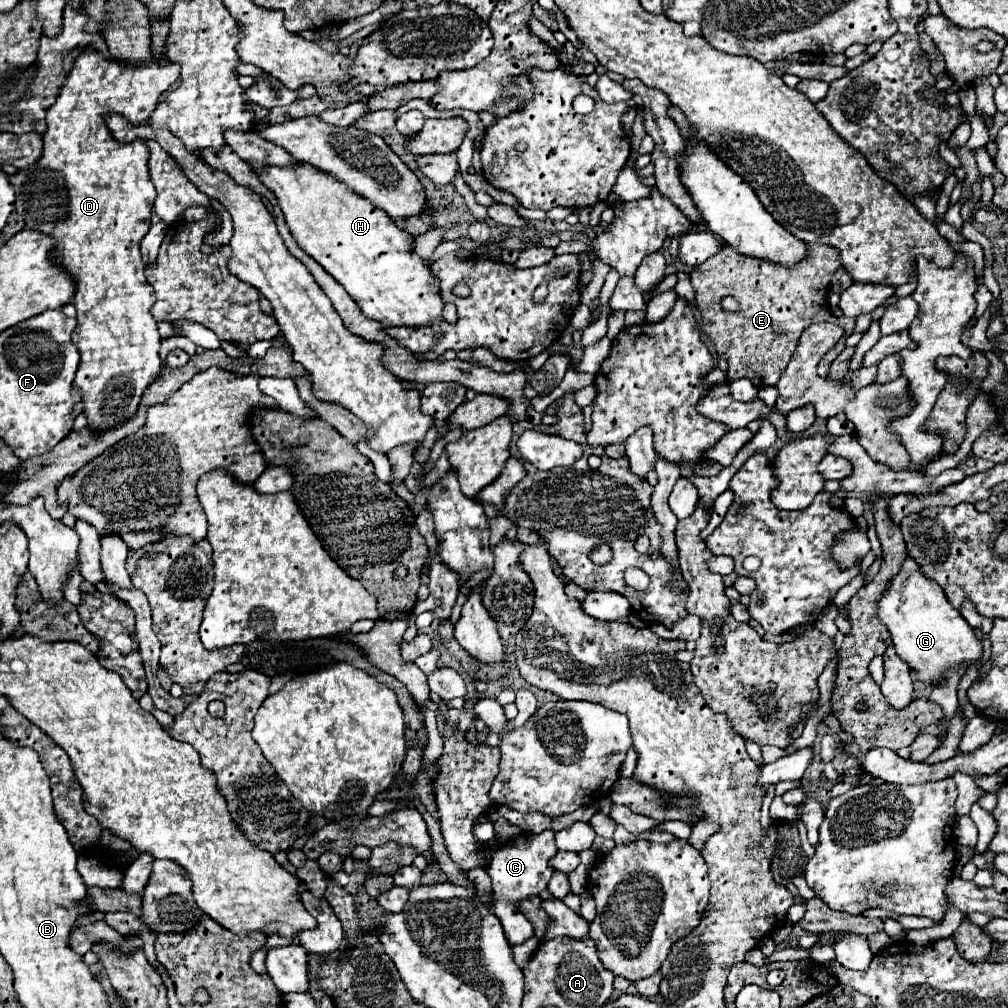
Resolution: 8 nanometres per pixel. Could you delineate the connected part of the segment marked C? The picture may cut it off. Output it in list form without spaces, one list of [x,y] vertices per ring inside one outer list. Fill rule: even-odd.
[[[542,831],[538,835],[522,833],[522,835],[518,835],[518,839],[512,839],[510,843],[502,845],[492,855],[488,875],[492,879],[492,889],[494,889],[494,913],[502,921],[502,927],[504,927],[504,933],[506,933],[510,945],[520,945],[534,935],[532,923],[518,911],[516,903],[546,889],[546,885],[554,873],[554,869],[548,865],[548,861],[556,855],[556,851],[558,849],[554,843],[554,831]]]

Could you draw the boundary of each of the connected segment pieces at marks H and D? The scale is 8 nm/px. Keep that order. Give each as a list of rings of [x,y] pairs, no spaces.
[[[298,163],[296,167],[288,169],[276,165],[260,167],[256,169],[256,175],[262,185],[276,195],[286,225],[298,247],[320,263],[348,291],[366,317],[376,319],[382,325],[424,325],[442,317],[444,303],[438,295],[438,279],[432,275],[430,267],[412,253],[412,235],[402,231],[382,209],[372,207],[368,199],[362,199],[356,191],[350,191],[346,183],[336,181],[334,175],[314,165]]]
[[[86,49],[74,63],[74,69],[68,73],[68,77],[64,79],[62,87],[60,87],[60,93],[58,93],[58,99],[56,103],[48,109],[46,113],[46,133],[44,133],[44,151],[42,151],[42,157],[32,163],[30,167],[10,175],[10,185],[14,187],[16,191],[16,211],[20,217],[24,217],[26,221],[26,227],[28,229],[34,229],[34,231],[40,231],[40,233],[52,233],[56,237],[56,249],[54,249],[54,259],[56,263],[60,263],[62,269],[66,269],[74,281],[76,281],[76,295],[72,299],[72,303],[76,305],[76,319],[78,319],[78,325],[72,333],[72,343],[78,347],[80,351],[80,367],[76,371],[76,379],[74,379],[74,387],[78,391],[82,391],[82,403],[84,403],[84,413],[88,415],[88,425],[94,429],[94,431],[106,431],[108,427],[114,427],[118,423],[122,423],[122,419],[130,419],[138,405],[140,405],[140,399],[144,395],[144,391],[150,387],[150,383],[154,383],[154,379],[158,377],[160,369],[162,369],[162,361],[158,357],[158,349],[160,349],[160,335],[158,335],[158,323],[154,321],[150,309],[154,305],[154,287],[150,287],[150,283],[146,281],[144,277],[144,261],[140,257],[140,241],[142,237],[146,235],[146,231],[150,229],[150,215],[152,215],[152,207],[154,207],[154,199],[156,199],[156,189],[150,181],[150,175],[148,175],[148,147],[144,145],[144,141],[136,139],[134,143],[118,143],[112,133],[108,131],[106,123],[104,123],[104,117],[102,113],[108,113],[108,111],[114,111],[114,113],[120,113],[122,117],[126,117],[130,123],[146,123],[146,119],[152,115],[154,107],[158,105],[158,97],[170,89],[170,85],[180,77],[180,67],[174,65],[174,63],[166,63],[166,65],[160,65],[156,59],[144,67],[132,67],[128,63],[118,63],[118,61],[108,61],[104,59],[96,49]]]

